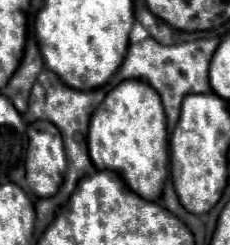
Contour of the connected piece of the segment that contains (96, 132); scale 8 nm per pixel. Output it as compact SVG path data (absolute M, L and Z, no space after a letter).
M123 80L115 86L91 116L87 142L89 156L99 170L119 174L119 178L145 200L155 202L161 196L169 160L167 120L165 114L161 114L159 94L147 82Z

